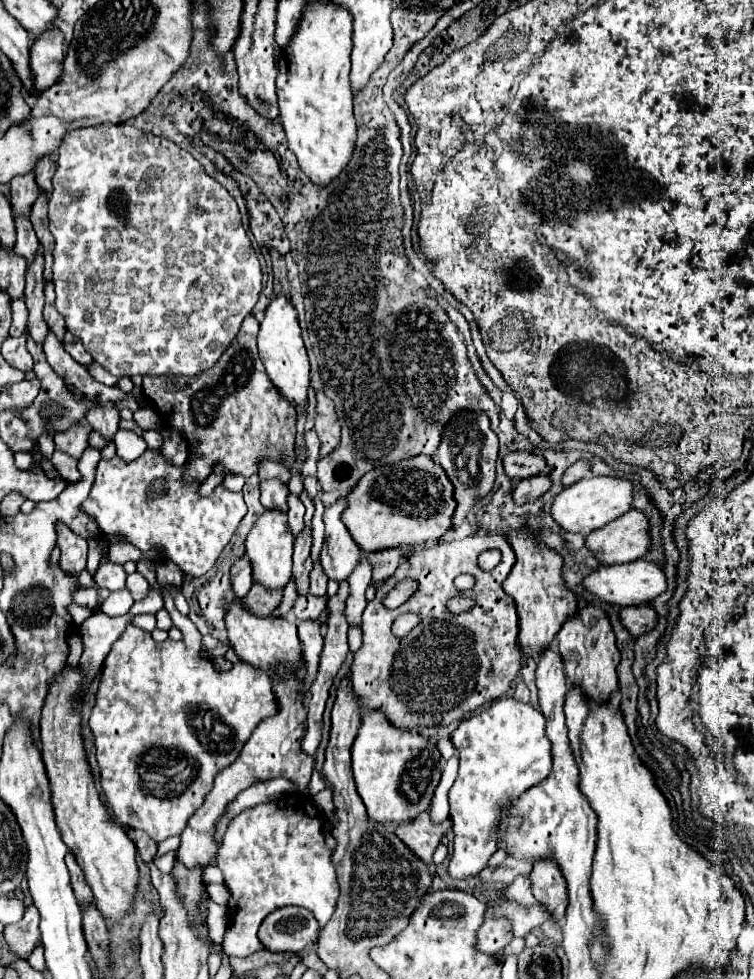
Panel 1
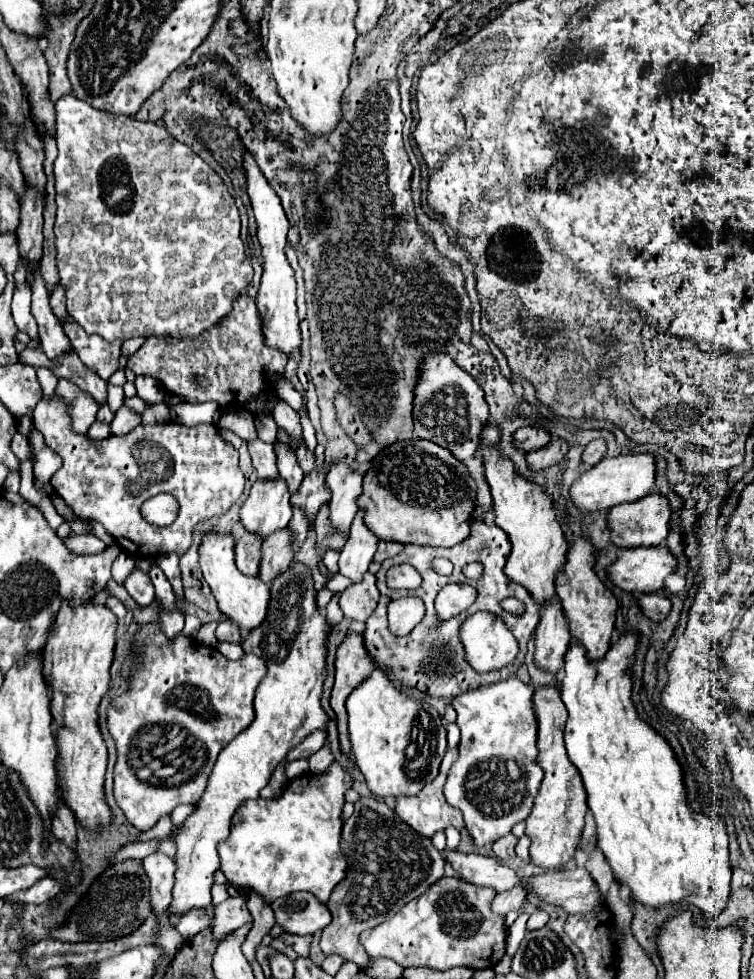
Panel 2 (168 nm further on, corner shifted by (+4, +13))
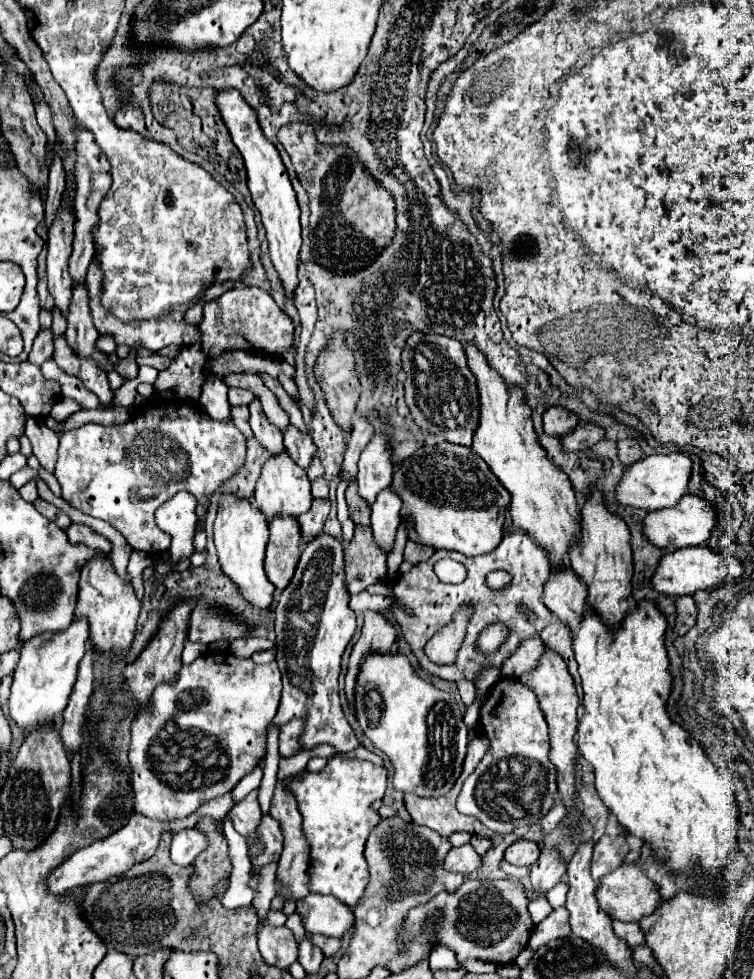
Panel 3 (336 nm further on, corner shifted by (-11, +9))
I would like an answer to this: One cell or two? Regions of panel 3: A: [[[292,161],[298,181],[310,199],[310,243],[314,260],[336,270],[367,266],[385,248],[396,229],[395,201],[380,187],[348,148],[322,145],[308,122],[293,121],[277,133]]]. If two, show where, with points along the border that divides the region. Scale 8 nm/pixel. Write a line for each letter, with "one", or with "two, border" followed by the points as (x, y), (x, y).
A: one

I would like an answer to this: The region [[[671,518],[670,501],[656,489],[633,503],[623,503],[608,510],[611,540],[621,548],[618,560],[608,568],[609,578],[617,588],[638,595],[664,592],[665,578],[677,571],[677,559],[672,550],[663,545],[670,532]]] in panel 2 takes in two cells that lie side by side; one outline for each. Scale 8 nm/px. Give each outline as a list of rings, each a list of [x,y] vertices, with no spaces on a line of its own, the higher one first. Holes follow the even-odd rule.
[[[651,490],[649,495],[633,501],[633,503],[623,503],[608,510],[608,524],[612,531],[611,540],[619,548],[634,548],[647,546],[660,546],[667,540],[670,532],[670,522],[672,518],[671,504],[668,499],[658,490]]]
[[[664,545],[622,548],[618,560],[608,568],[617,588],[632,594],[664,592],[667,575],[677,571],[677,559]]]

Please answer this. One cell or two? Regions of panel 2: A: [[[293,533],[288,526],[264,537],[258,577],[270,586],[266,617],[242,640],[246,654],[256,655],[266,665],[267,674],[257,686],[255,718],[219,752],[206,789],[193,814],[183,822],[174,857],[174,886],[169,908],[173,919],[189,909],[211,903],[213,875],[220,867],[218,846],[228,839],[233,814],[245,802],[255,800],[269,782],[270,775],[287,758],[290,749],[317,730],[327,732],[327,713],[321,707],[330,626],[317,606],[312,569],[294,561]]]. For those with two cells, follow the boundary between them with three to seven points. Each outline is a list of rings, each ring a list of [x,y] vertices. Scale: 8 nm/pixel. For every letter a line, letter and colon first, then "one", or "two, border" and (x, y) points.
A: two, border (293, 559), (288, 567), (280, 572), (269, 585)

